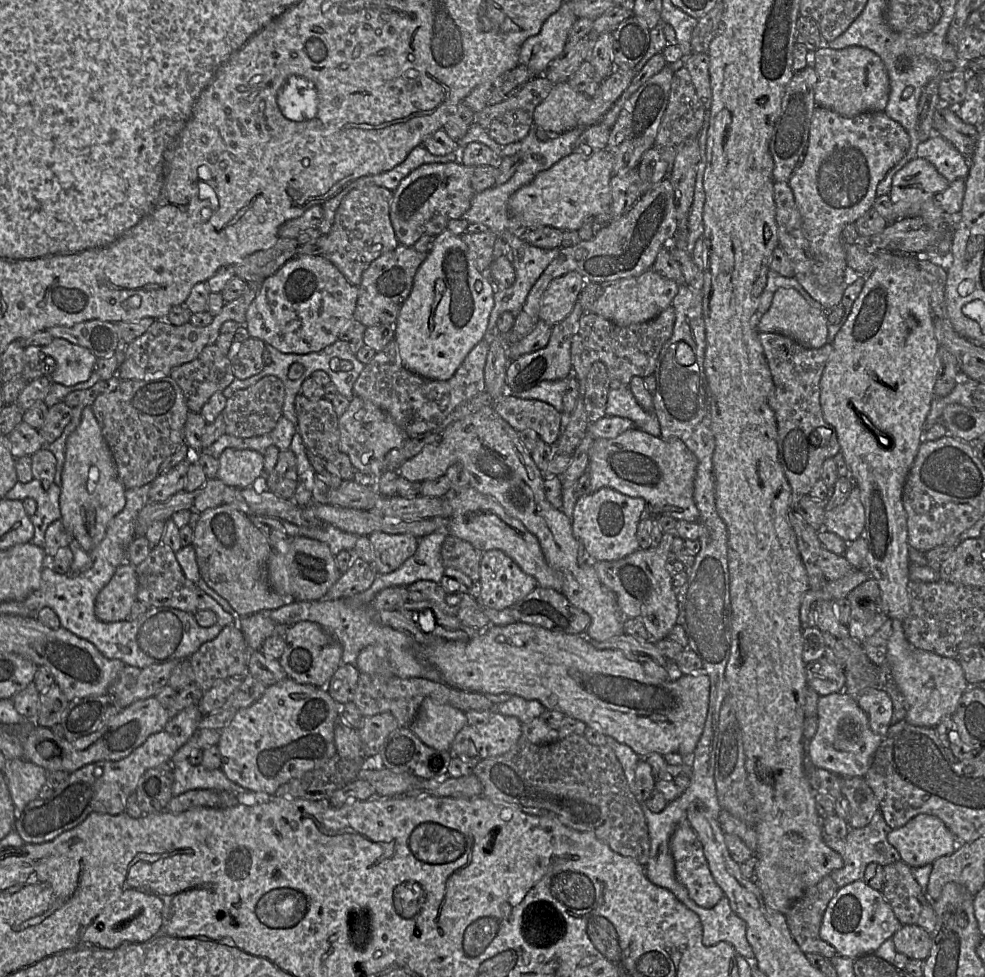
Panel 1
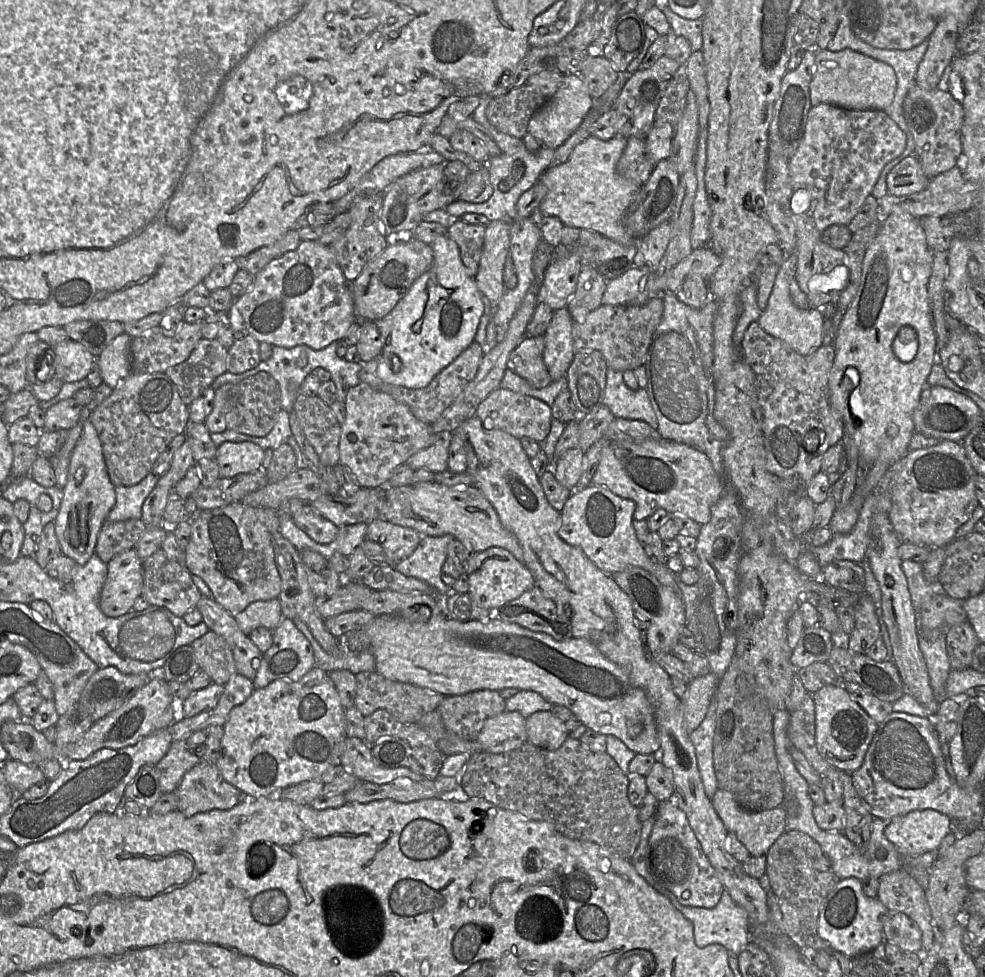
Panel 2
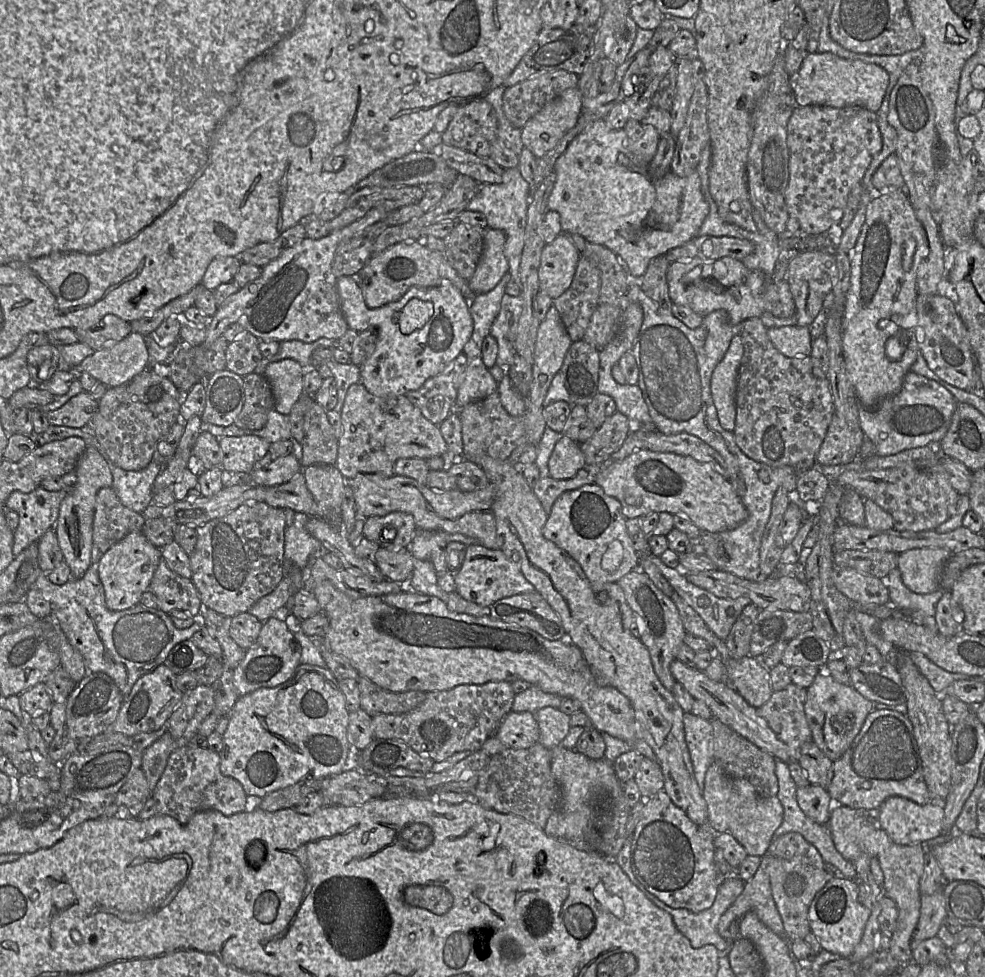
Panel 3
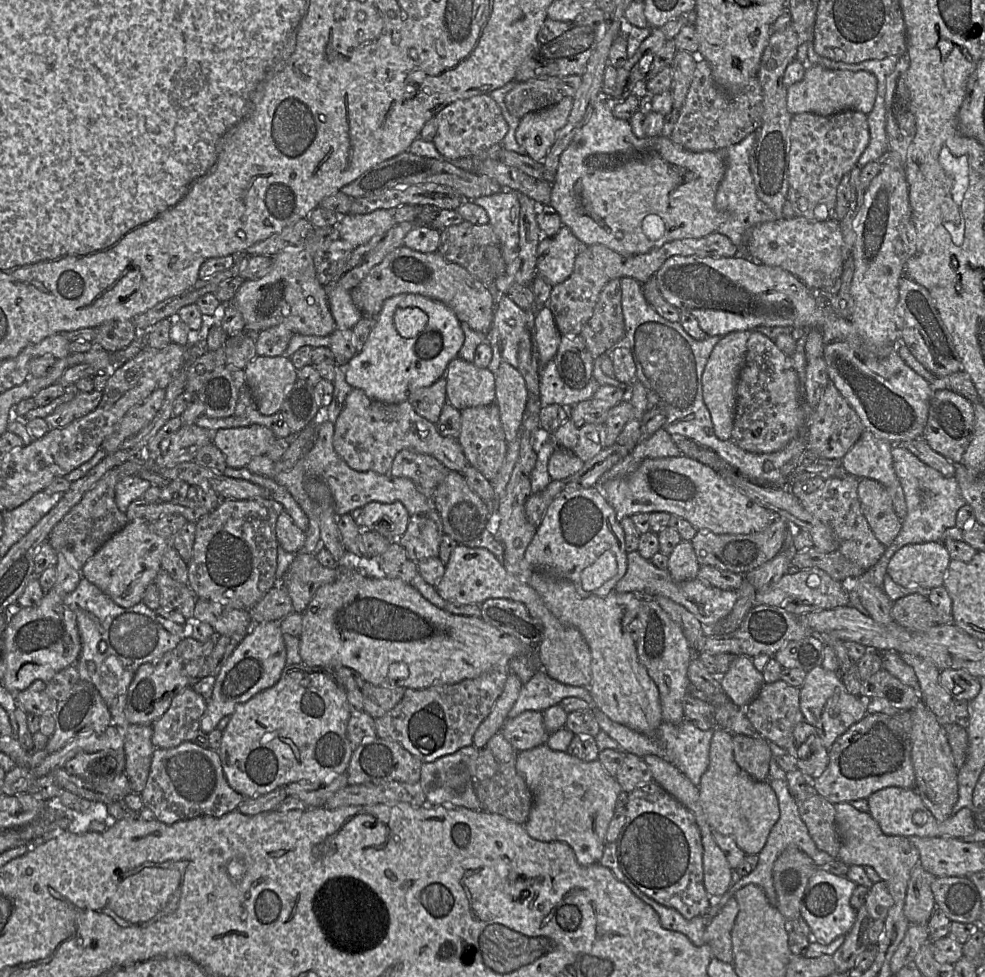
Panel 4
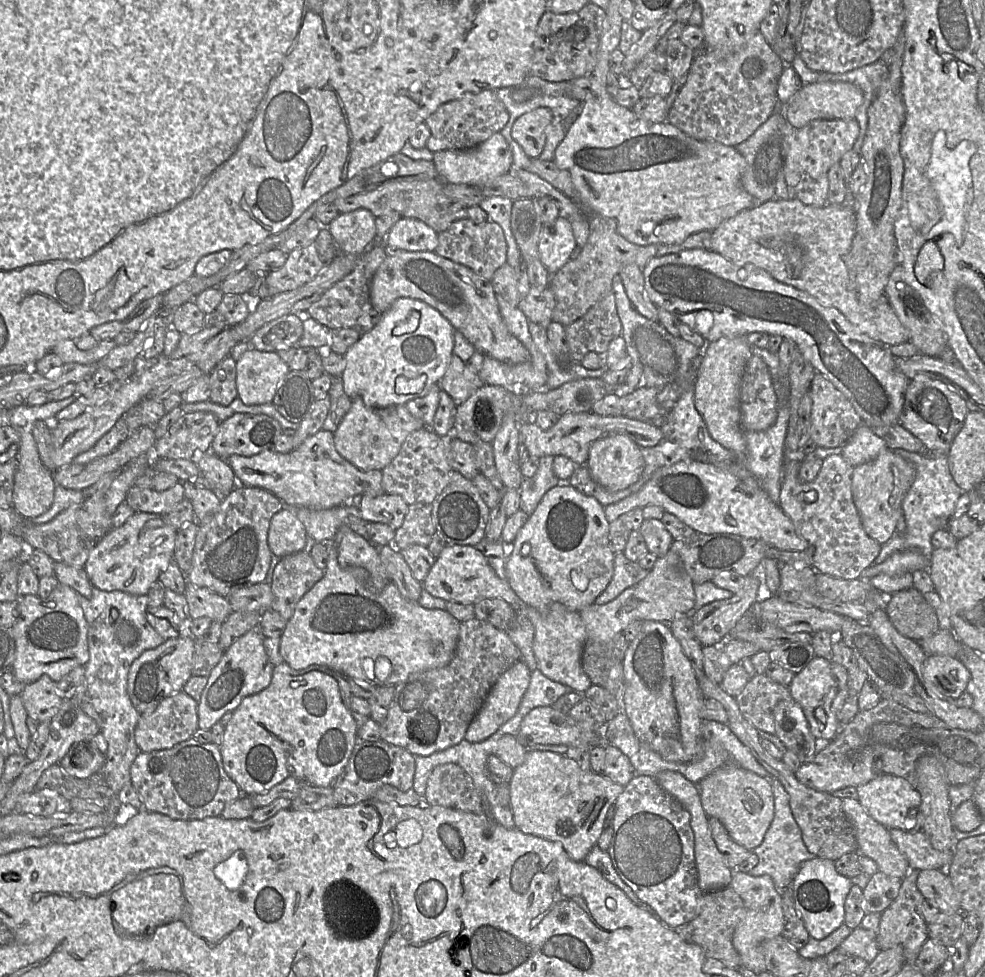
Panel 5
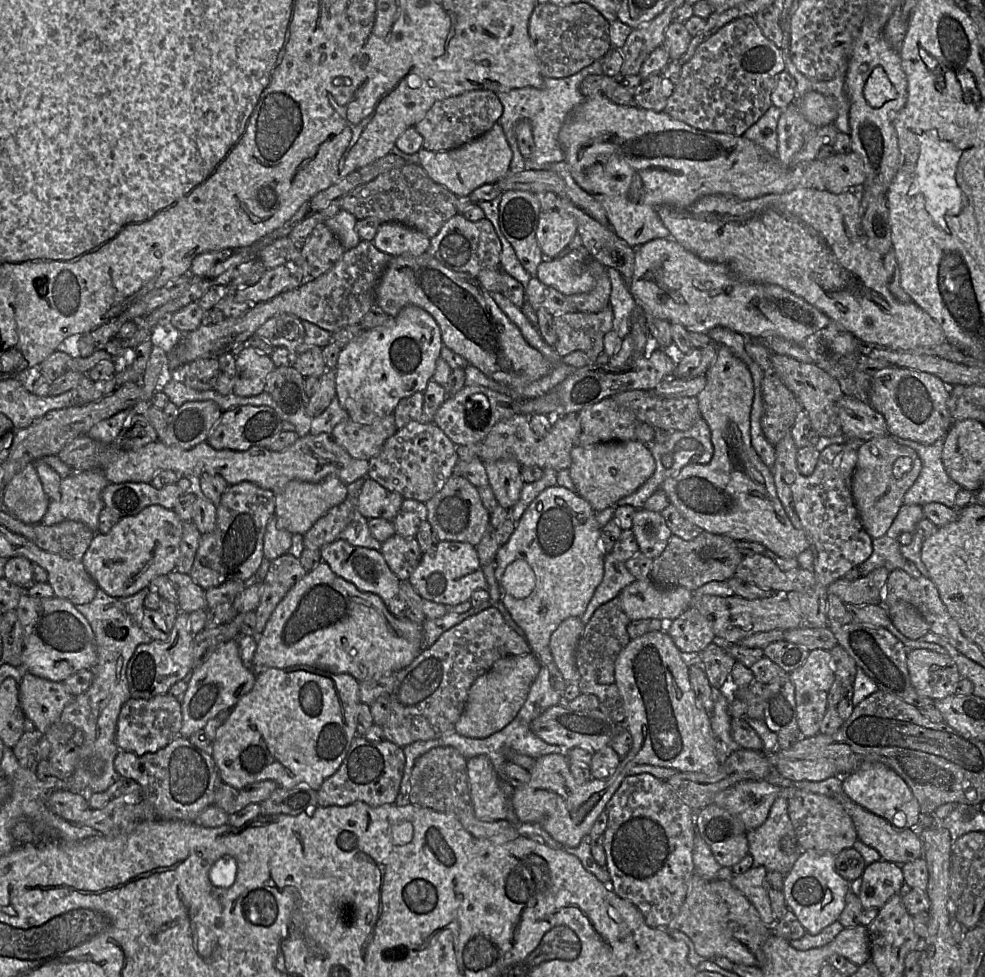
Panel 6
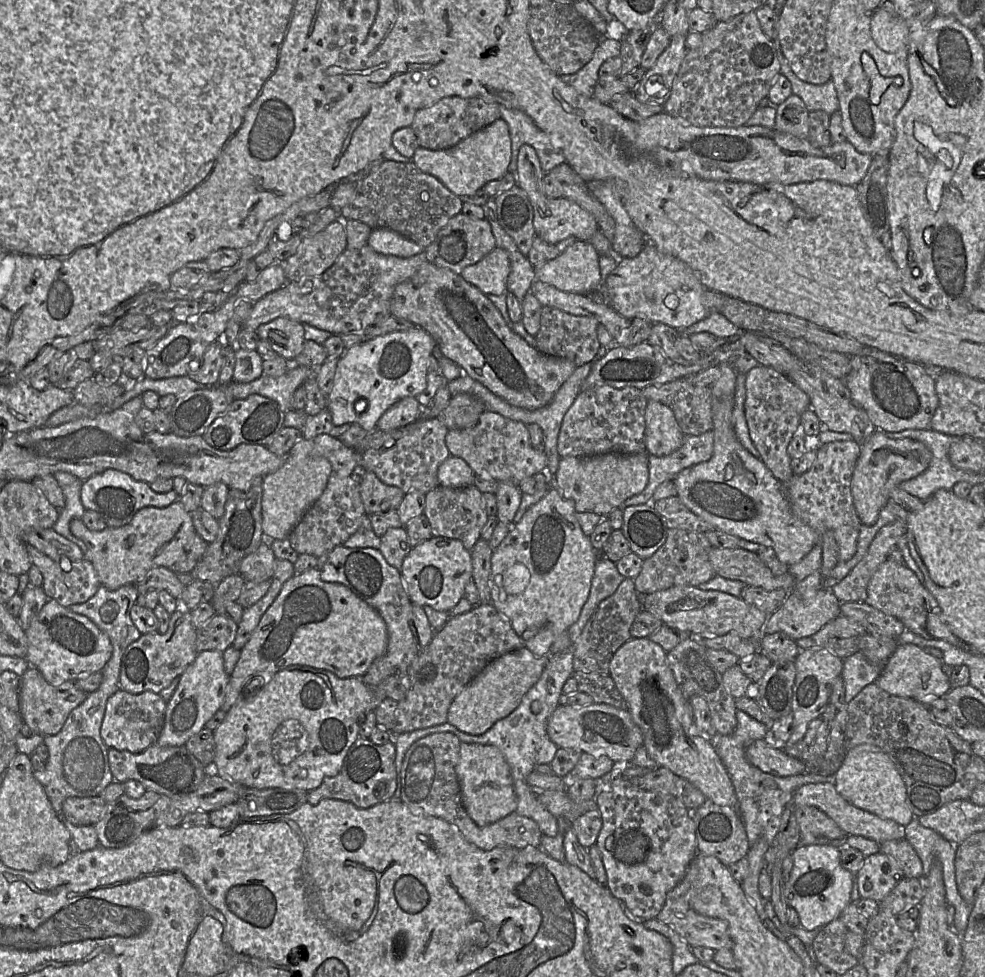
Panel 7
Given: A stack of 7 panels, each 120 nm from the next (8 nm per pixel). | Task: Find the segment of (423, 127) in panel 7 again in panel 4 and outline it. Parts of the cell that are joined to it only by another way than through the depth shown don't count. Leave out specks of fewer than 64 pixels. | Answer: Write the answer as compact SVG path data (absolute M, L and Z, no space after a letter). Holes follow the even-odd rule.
M489 94L455 101L438 112L435 118L438 128L433 143L438 152L449 161L471 157L495 144L502 144L508 131L508 124L500 107Z

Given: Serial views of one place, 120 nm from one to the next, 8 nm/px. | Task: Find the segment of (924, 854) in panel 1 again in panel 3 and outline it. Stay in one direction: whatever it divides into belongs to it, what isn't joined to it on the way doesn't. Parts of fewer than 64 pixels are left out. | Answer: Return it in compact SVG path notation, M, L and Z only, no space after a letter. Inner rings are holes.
M891 796L878 810L879 826L896 844L922 844L943 833L942 803L921 805L902 796Z

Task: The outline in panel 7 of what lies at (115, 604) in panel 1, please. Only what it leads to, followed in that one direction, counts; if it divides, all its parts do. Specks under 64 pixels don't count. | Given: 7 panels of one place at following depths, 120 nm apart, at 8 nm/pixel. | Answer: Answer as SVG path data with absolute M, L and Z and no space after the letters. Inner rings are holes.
M179 500L164 508L143 507L129 523L121 527L92 531L81 519L72 519L69 529L74 536L85 542L87 551L84 558L92 563L101 585L109 590L135 584L150 569L171 568L183 554L187 542L196 534L192 514L184 509Z

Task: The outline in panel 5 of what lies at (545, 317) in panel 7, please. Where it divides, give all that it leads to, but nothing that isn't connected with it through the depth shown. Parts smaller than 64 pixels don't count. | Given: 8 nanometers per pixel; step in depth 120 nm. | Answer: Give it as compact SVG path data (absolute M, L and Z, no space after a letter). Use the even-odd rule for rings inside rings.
M612 291L594 304L582 317L564 327L569 349L575 362L589 352L606 353L609 343L622 335L615 293Z

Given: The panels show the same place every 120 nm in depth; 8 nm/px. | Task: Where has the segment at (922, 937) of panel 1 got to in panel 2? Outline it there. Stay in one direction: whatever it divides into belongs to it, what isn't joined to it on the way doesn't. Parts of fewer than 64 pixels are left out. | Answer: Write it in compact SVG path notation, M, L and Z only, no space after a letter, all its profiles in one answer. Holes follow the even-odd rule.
M889 913L883 926L885 941L898 946L902 952L922 953L922 933L909 916Z

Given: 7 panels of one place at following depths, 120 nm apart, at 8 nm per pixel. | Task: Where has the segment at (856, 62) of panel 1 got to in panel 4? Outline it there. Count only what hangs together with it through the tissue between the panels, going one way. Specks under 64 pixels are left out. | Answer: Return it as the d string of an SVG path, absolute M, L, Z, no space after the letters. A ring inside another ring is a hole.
M812 65L805 70L803 78L787 88L787 107L792 115L811 112L830 116L847 109L869 114L877 95L877 79L867 71L831 70Z

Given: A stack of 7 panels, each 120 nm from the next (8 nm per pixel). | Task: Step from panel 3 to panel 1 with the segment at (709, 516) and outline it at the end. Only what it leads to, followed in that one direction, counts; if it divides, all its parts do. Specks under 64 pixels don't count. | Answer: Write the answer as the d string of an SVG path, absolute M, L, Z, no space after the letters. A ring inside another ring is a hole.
M638 428L629 429L612 439L597 438L589 450L587 471L590 474L590 492L609 487L630 497L645 500L645 517L658 518L663 515L676 520L698 522L699 510L694 500L694 480L698 460L688 447L677 438L655 437Z

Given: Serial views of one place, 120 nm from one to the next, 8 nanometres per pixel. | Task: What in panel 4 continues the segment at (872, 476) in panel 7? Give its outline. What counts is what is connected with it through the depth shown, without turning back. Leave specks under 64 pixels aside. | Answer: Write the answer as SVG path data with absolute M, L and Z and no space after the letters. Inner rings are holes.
M861 478L858 482L858 497L873 534L885 547L890 546L900 533L902 521L894 511L887 489L876 480Z

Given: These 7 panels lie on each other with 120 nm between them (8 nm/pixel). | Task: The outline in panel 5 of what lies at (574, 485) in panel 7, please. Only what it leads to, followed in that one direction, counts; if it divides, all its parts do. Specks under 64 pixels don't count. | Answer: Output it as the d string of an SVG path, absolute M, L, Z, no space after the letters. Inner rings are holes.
M622 433L594 441L586 462L592 479L611 492L624 490L638 481L645 468L641 447Z

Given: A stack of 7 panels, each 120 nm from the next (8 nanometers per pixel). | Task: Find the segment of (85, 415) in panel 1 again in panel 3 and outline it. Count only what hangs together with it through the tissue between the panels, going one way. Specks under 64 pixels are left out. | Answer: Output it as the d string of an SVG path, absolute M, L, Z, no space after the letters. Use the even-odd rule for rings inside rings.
M88 446L79 458L75 471L77 482L72 489L67 489L67 496L61 503L59 516L53 530L56 532L64 562L70 568L71 579L80 579L92 564L92 524L96 495L101 488L113 486L113 477L107 460L93 446Z

